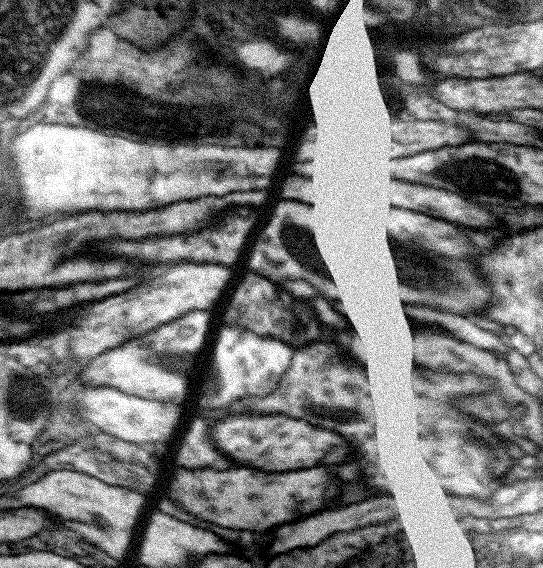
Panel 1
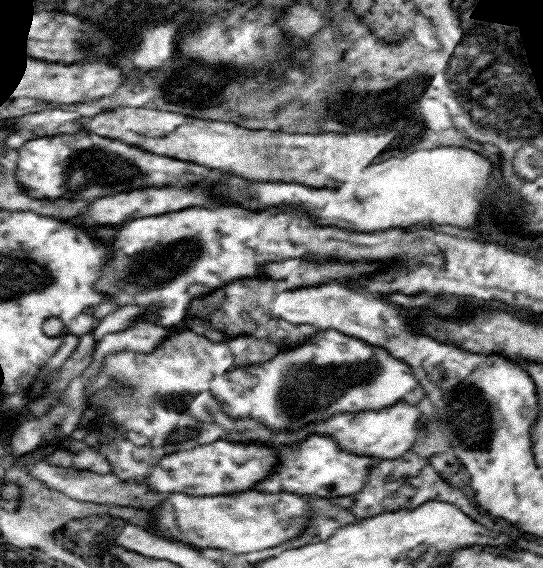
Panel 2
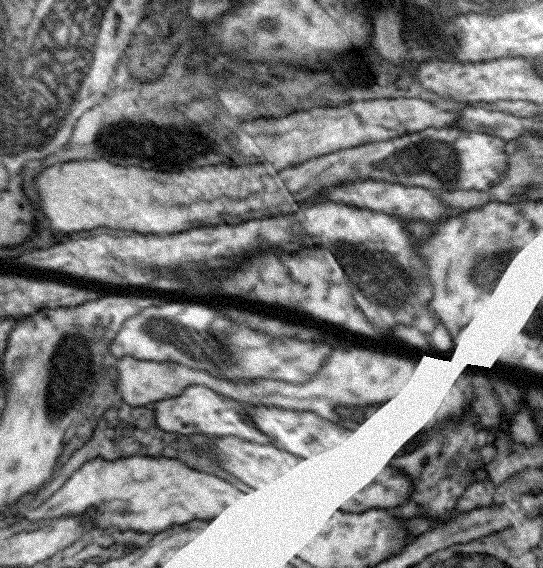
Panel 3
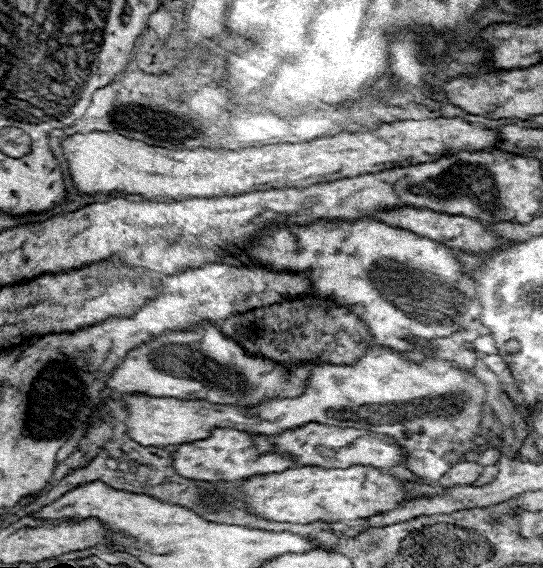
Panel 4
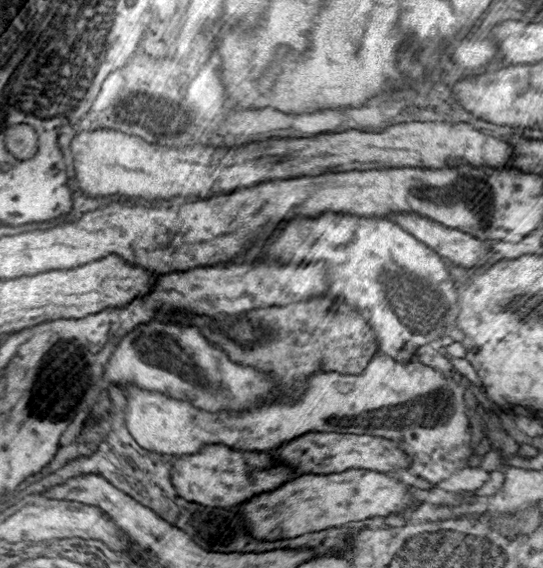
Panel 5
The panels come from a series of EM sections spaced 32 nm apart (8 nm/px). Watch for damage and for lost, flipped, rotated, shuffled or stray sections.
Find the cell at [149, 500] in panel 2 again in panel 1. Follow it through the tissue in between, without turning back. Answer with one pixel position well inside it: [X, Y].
[346, 473]

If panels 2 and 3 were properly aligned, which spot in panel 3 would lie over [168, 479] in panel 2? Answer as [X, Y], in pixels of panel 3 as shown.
[384, 493]

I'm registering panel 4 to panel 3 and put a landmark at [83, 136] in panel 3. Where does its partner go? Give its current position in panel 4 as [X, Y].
[95, 109]

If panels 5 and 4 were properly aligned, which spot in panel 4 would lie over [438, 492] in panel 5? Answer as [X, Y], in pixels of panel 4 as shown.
[435, 486]

